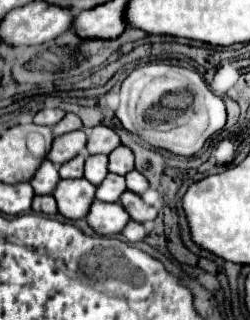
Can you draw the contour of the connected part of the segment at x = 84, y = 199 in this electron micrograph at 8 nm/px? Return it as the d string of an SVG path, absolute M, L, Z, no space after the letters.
M60 179L56 185L56 203L58 213L66 219L82 219L86 217L86 209L90 209L90 201L94 199L94 185L82 179Z

